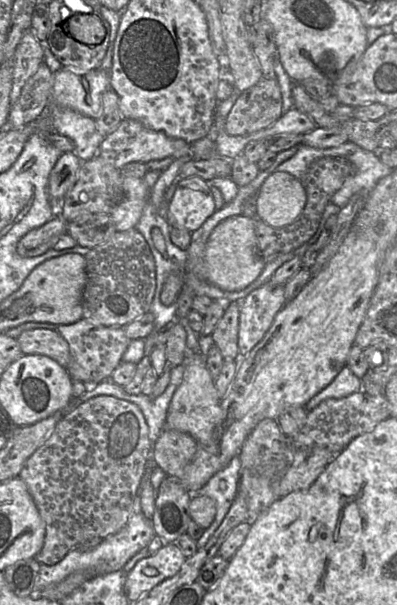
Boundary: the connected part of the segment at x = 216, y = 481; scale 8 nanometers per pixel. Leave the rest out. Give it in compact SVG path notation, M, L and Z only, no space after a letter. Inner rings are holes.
M237 455L228 465L215 473L204 487L193 493L193 496L208 495L216 502L215 518L211 525L204 530L202 536L197 539L198 549L206 545L212 534L221 525L238 492L240 476L241 460Z

